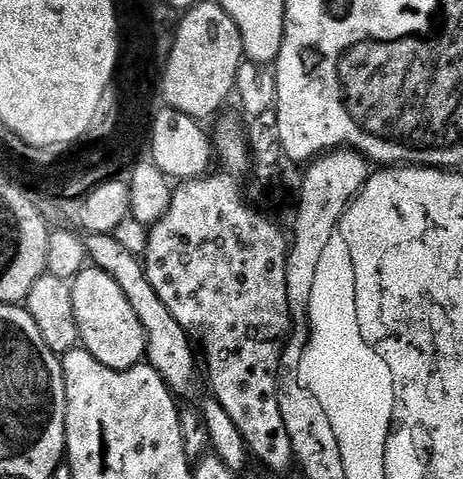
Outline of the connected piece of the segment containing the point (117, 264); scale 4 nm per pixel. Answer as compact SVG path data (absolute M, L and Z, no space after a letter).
M91 233L86 237L86 251L93 268L103 269L124 291L128 303L132 303L132 311L136 311L136 319L146 332L145 360L161 375L171 393L181 395L190 393L198 381L198 361L194 358L194 349L190 346L191 334L176 319L172 311L156 295L156 287L152 287L150 274L143 258L137 253L128 251L124 243L117 241L112 233Z

